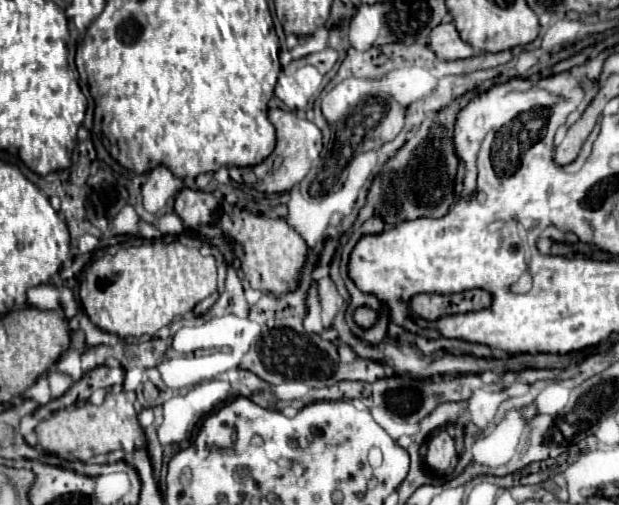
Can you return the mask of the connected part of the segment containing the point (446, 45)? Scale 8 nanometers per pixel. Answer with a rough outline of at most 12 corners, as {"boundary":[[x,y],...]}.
{"boundary":[[453,23],[431,31],[429,47],[443,61],[467,59],[475,51]]}

